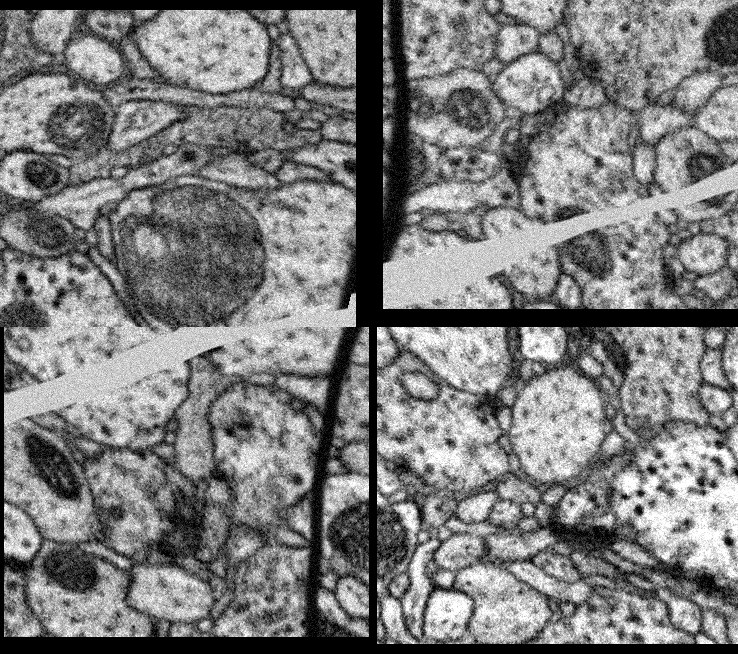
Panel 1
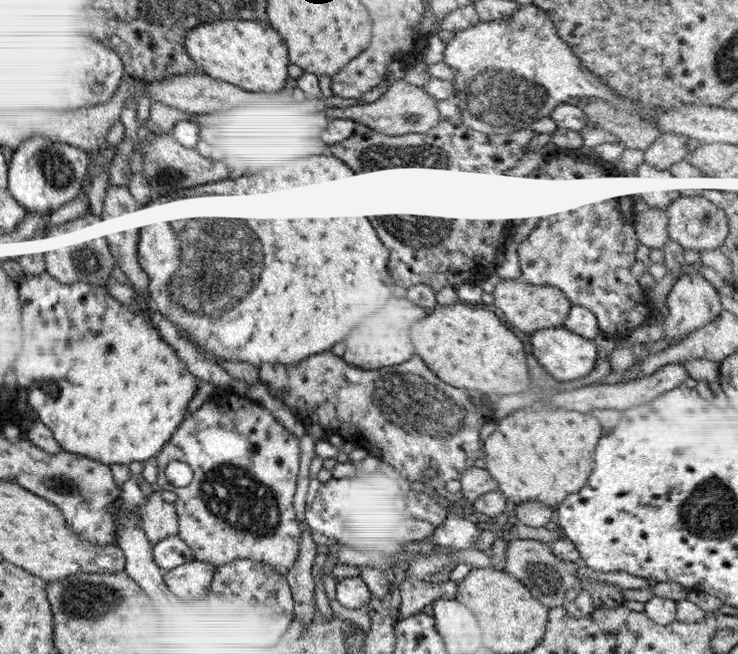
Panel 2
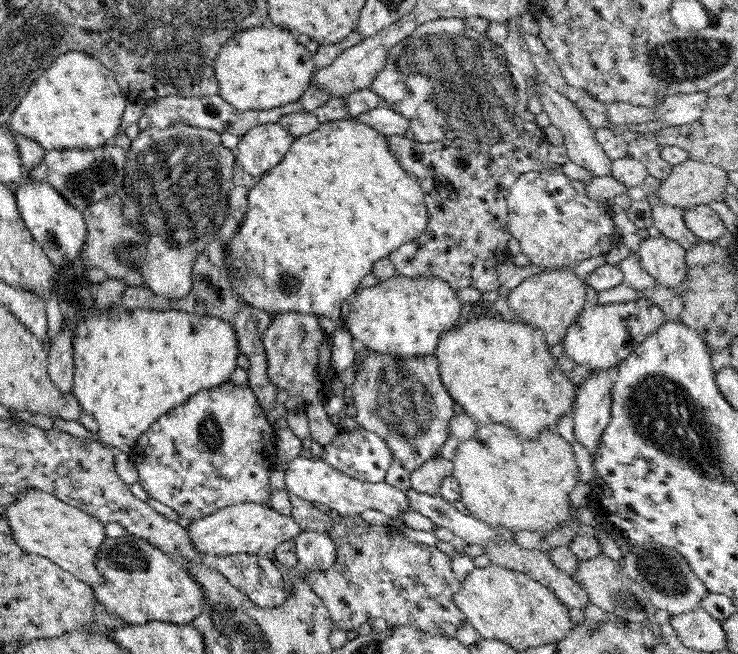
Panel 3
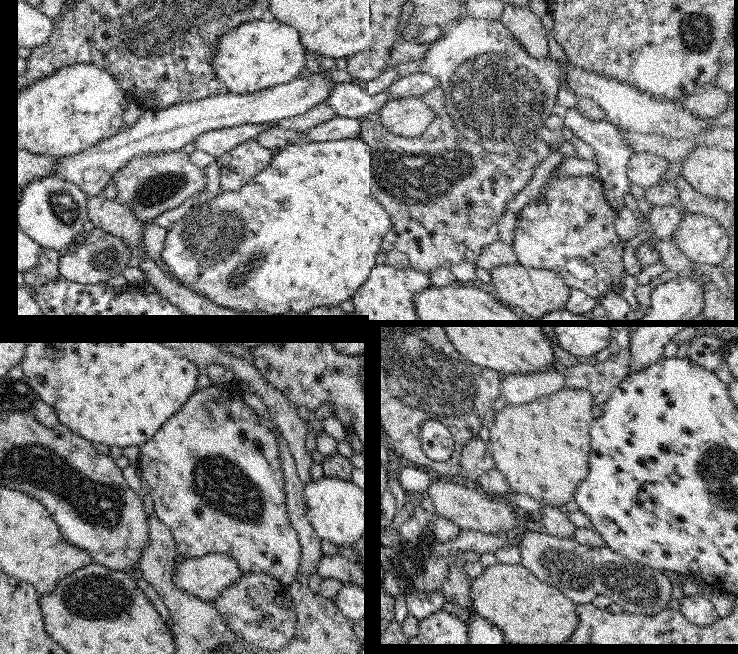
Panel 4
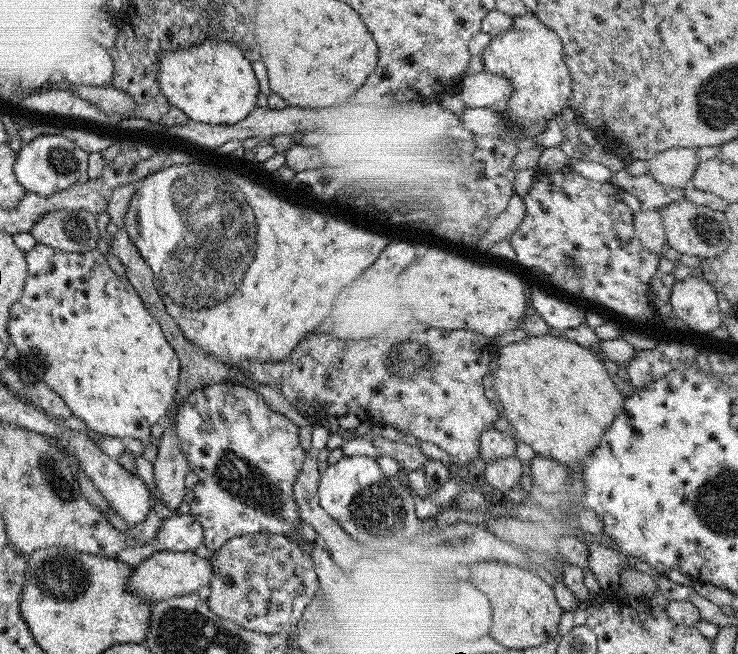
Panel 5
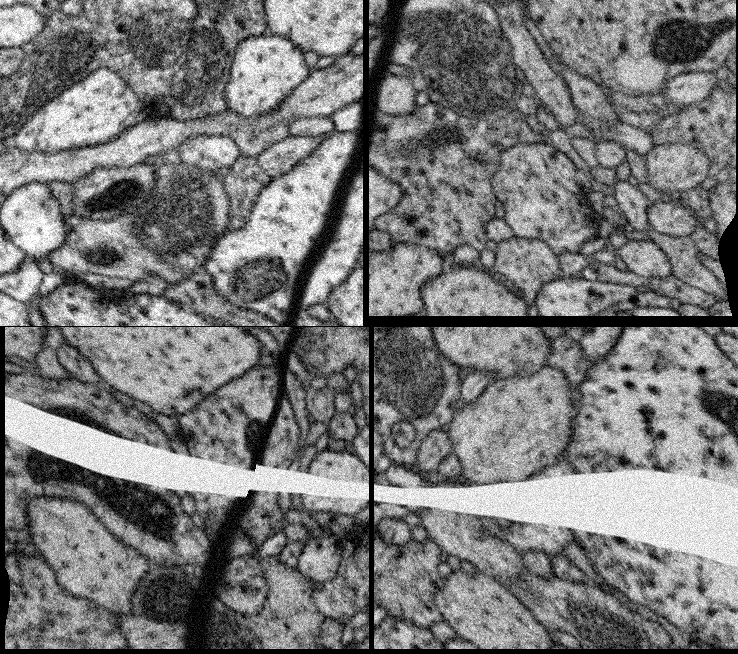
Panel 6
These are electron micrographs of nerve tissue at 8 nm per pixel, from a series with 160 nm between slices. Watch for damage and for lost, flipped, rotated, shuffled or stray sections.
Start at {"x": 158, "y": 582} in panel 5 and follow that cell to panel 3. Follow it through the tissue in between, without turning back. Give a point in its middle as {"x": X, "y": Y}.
{"x": 249, "y": 528}

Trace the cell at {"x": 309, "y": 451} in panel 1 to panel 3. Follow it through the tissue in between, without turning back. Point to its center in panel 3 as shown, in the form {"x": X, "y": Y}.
{"x": 213, "y": 452}

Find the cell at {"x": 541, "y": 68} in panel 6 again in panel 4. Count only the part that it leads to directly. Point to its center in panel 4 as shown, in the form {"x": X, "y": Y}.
{"x": 519, "y": 21}

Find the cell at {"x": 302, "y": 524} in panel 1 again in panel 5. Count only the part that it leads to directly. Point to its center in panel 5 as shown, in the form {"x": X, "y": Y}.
{"x": 343, "y": 550}

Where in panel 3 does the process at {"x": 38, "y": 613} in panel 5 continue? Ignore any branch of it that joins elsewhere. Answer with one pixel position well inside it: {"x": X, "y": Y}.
{"x": 143, "y": 583}

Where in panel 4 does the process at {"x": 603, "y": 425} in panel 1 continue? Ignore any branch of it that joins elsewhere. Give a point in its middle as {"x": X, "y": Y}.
{"x": 539, "y": 449}

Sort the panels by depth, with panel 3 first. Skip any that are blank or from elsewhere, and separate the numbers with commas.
3, 6, 4, 2, 5, 1

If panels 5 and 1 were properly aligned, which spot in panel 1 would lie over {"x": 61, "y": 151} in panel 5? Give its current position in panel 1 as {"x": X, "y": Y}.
{"x": 38, "y": 169}

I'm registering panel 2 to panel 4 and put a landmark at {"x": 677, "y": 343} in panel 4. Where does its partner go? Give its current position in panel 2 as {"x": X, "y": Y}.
{"x": 680, "y": 364}

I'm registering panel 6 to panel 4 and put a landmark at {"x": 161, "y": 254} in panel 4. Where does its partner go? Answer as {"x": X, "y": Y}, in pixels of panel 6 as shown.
{"x": 144, "y": 259}

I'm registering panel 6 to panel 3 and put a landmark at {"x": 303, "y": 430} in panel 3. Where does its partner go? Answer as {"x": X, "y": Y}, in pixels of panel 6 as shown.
{"x": 322, "y": 417}

